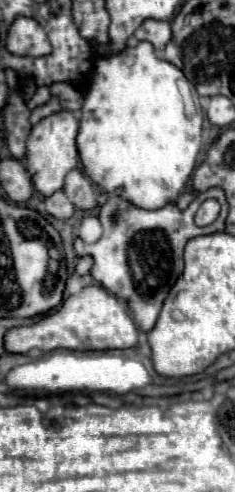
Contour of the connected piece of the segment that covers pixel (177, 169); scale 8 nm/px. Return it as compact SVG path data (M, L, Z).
M141 41L135 47L125 47L115 55L97 59L81 107L77 149L85 173L101 189L121 195L123 199L137 203L137 207L157 209L165 203L177 201L185 183L189 181L201 149L201 125L203 113L195 87L185 83L179 67L157 57L151 43Z

